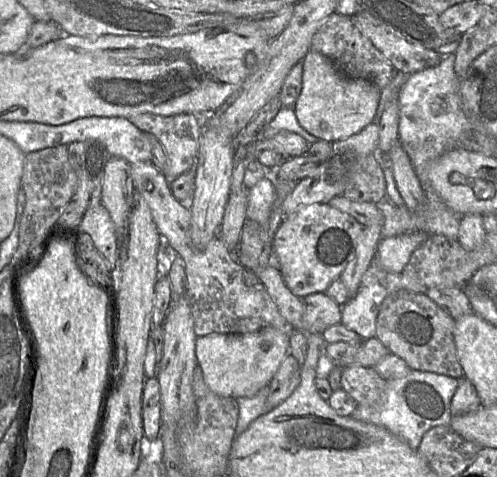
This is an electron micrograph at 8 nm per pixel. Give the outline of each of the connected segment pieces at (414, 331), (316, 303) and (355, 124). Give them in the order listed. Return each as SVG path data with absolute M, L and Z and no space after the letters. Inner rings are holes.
M400 289L387 295L376 318L375 337L391 353L402 358L411 369L446 375L456 379L464 376L454 341L454 320L424 293Z
M316 292L301 298L304 305L302 318L305 333L322 333L327 327L341 322L342 306L325 292Z
M315 51L306 55L303 66L302 89L294 110L305 130L335 142L358 133L375 120L381 92L372 81L344 75L329 58Z

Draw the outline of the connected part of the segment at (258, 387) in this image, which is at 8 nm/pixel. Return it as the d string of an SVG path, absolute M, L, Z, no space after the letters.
M273 327L245 334L213 332L196 339L196 358L205 383L217 395L252 397L266 388L290 351L290 336Z

